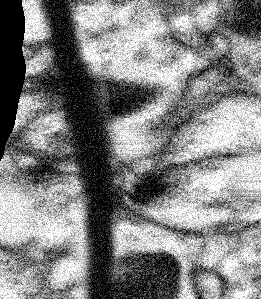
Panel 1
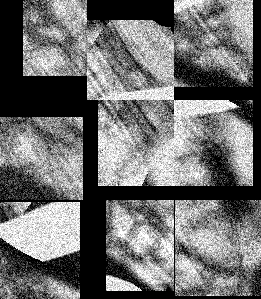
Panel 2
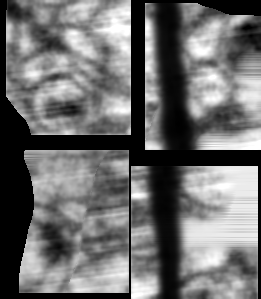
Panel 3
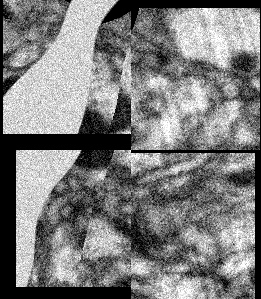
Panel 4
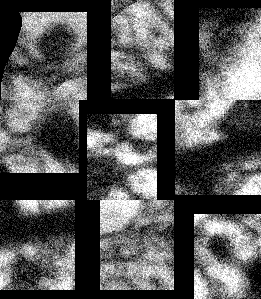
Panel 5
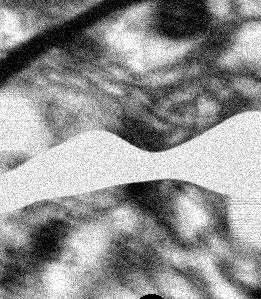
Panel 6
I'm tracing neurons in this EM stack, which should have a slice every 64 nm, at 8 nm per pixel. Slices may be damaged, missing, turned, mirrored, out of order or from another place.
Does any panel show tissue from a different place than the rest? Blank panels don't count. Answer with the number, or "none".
none

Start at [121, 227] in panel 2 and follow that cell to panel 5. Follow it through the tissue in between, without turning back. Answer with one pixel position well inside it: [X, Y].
[20, 115]

